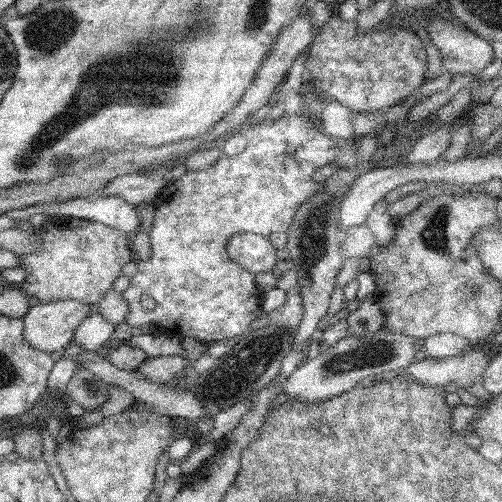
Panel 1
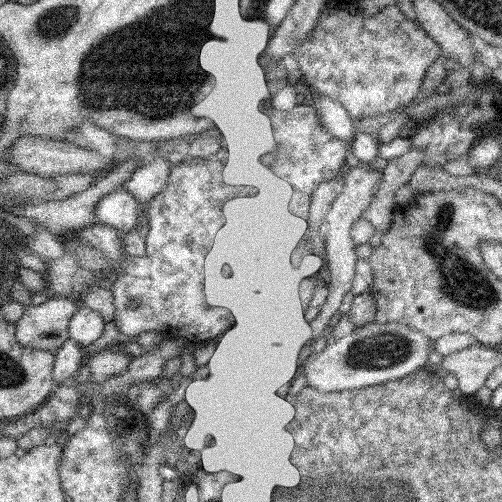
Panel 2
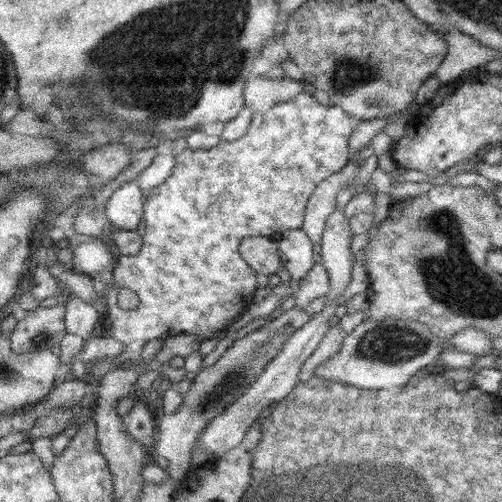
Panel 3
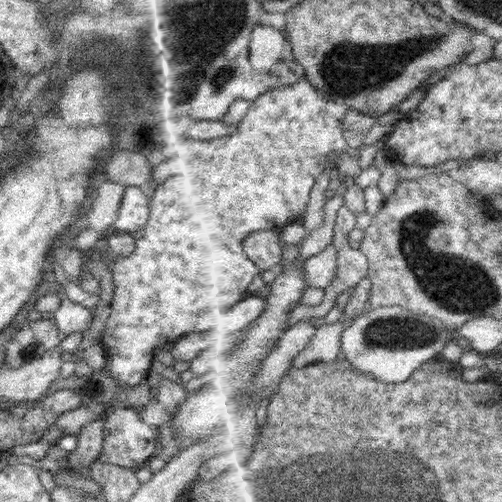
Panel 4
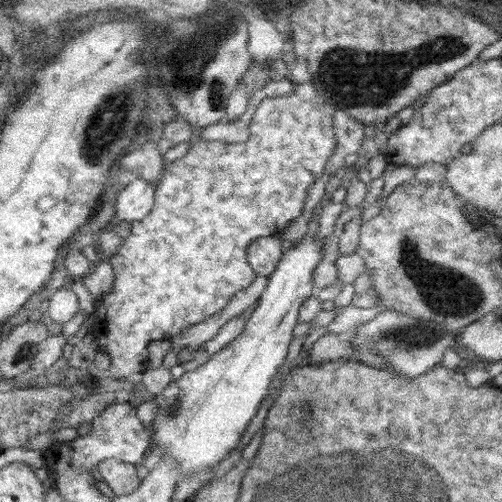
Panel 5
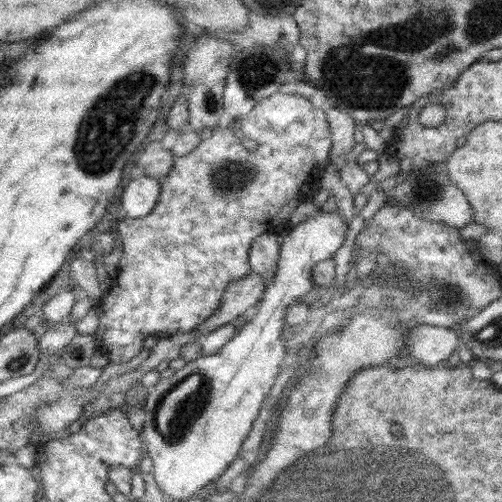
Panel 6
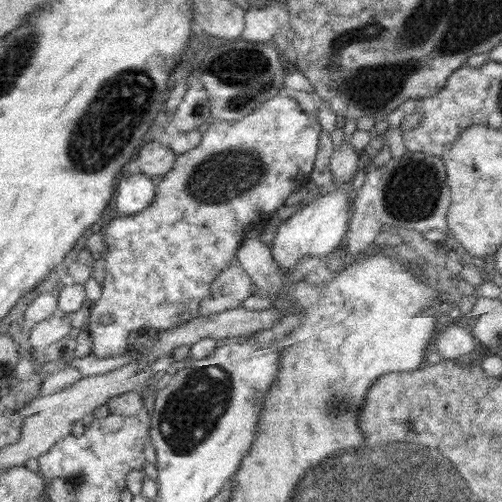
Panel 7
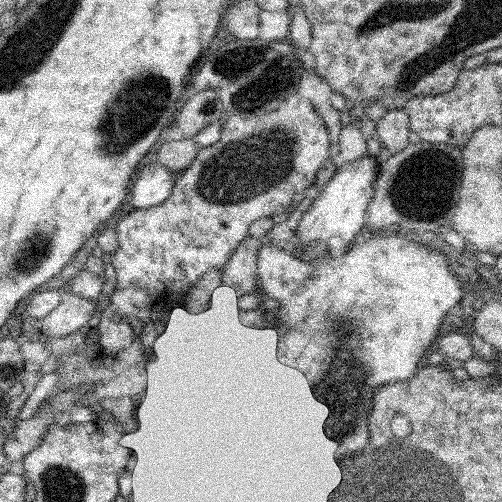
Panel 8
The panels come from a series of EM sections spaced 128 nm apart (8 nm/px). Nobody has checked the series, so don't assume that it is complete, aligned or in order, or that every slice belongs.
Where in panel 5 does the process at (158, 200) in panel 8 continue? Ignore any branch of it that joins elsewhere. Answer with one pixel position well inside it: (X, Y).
(135, 202)

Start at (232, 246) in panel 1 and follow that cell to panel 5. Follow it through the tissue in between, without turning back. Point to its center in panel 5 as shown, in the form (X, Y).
(264, 255)

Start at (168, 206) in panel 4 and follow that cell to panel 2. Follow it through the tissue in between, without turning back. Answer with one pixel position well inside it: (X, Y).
(190, 285)

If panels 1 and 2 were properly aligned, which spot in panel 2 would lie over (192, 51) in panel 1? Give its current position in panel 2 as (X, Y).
(192, 51)

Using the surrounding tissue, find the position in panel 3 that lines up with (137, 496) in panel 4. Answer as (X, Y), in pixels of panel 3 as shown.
(136, 490)

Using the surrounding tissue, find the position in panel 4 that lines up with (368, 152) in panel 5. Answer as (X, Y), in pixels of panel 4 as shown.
(367, 146)

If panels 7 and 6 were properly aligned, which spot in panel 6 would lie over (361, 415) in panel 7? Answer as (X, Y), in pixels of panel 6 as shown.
(350, 417)

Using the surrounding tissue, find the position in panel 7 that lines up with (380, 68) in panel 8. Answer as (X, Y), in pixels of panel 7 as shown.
(369, 70)

